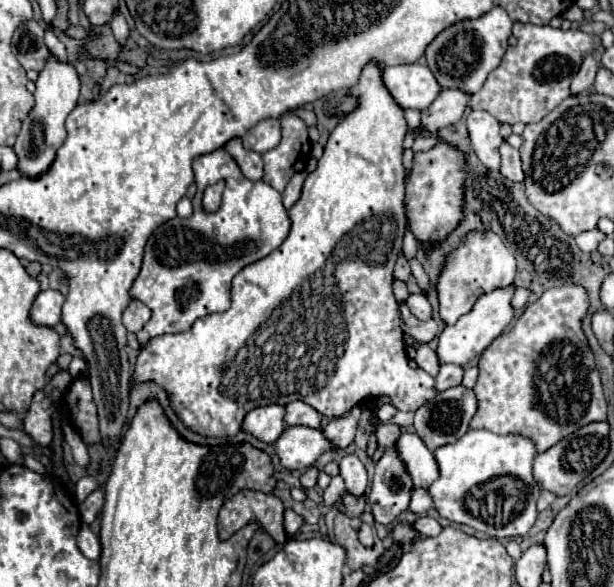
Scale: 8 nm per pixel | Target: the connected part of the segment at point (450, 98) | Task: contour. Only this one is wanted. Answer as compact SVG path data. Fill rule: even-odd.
M443 89L437 99L421 111L421 129L425 133L437 133L443 127L457 123L463 117L467 103L469 95L463 95L461 91Z

